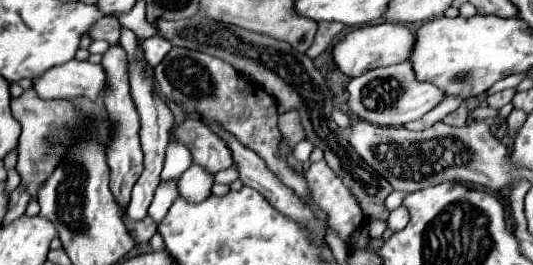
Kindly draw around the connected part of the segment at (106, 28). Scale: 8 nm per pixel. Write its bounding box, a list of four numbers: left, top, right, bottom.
[87,17,121,45]

